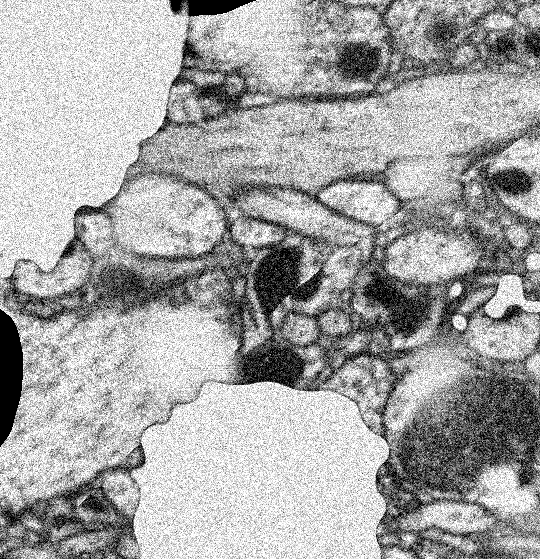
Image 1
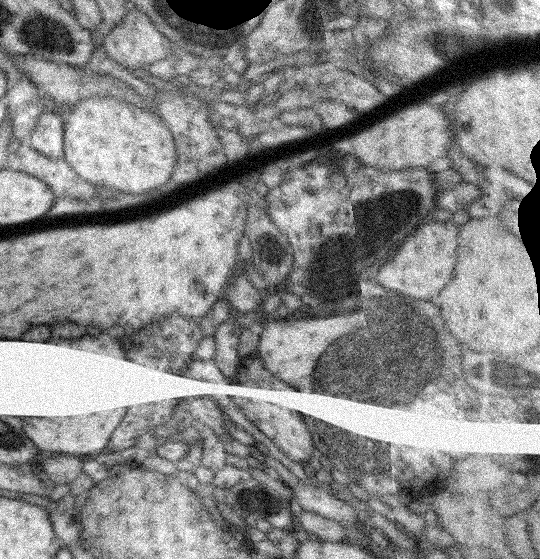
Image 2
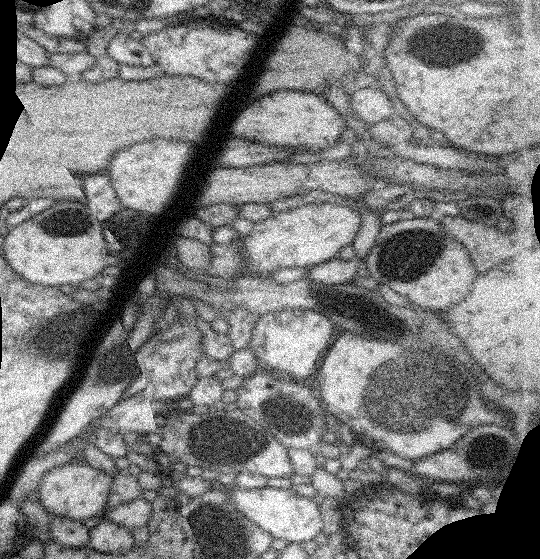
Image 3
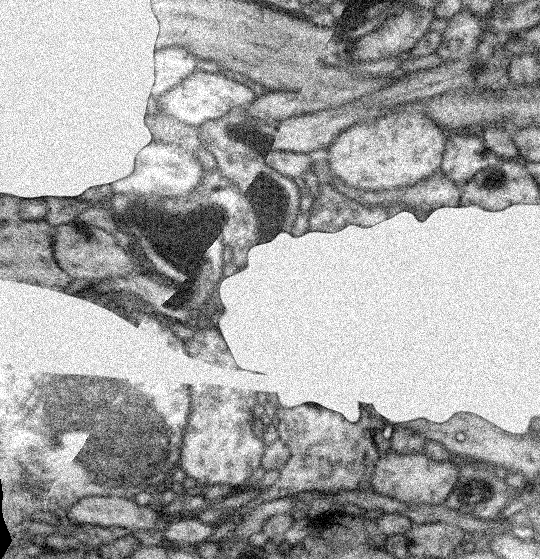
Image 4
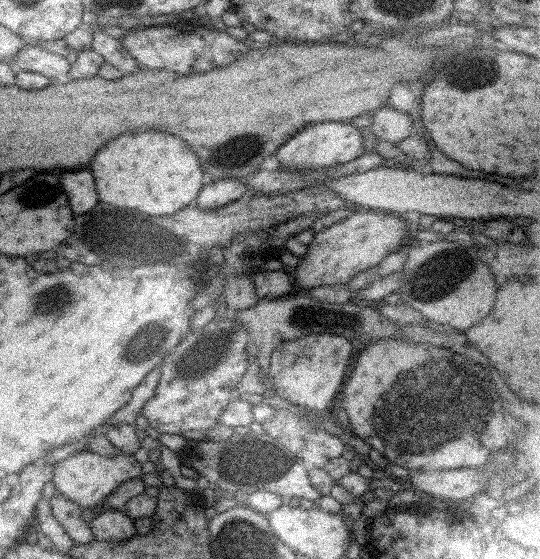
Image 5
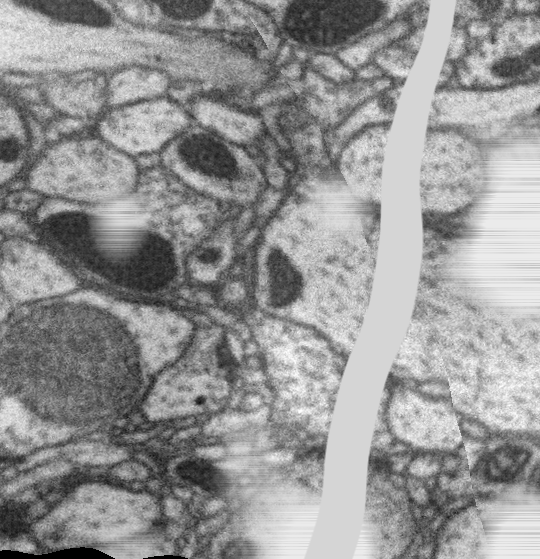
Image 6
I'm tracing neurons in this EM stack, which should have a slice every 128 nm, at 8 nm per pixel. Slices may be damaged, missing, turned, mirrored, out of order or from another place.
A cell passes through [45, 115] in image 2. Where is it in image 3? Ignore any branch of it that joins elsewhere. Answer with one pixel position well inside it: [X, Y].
[102, 199]

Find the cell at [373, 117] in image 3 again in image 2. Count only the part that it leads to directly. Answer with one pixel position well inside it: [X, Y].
[357, 93]

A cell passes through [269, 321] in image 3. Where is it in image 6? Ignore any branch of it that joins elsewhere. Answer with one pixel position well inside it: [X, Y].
[197, 384]

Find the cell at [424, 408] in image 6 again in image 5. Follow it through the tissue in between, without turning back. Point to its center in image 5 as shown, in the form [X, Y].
[87, 478]

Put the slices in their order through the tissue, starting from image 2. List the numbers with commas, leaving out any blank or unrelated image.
2, 6, 4, 1, 5, 3

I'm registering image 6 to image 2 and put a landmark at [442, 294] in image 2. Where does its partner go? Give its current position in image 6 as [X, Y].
[6, 299]

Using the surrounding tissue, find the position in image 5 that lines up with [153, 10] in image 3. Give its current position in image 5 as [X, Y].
[137, 11]

